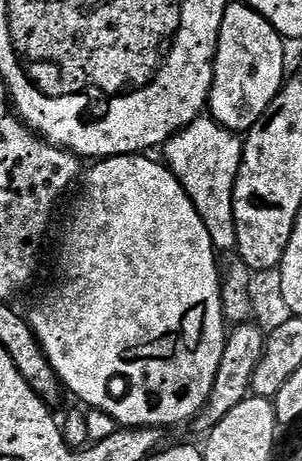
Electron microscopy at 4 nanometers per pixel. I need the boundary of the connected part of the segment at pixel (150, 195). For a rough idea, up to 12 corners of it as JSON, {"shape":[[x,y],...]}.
{"shape":[[149,154],[100,159],[28,312],[123,428],[198,418],[219,252]]}

